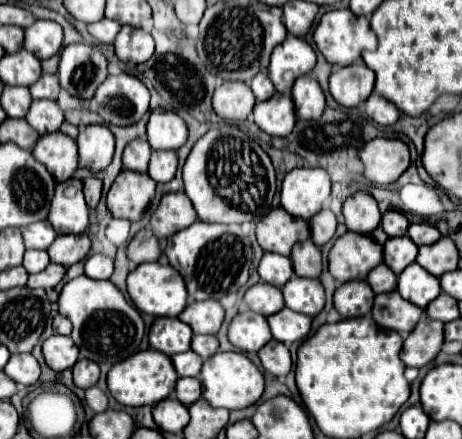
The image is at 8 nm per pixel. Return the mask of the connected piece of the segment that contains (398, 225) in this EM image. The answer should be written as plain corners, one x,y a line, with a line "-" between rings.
387,210
383,214
381,228
385,230
387,236
405,236
407,234
407,226
409,226
409,220
407,220
407,216
403,212

